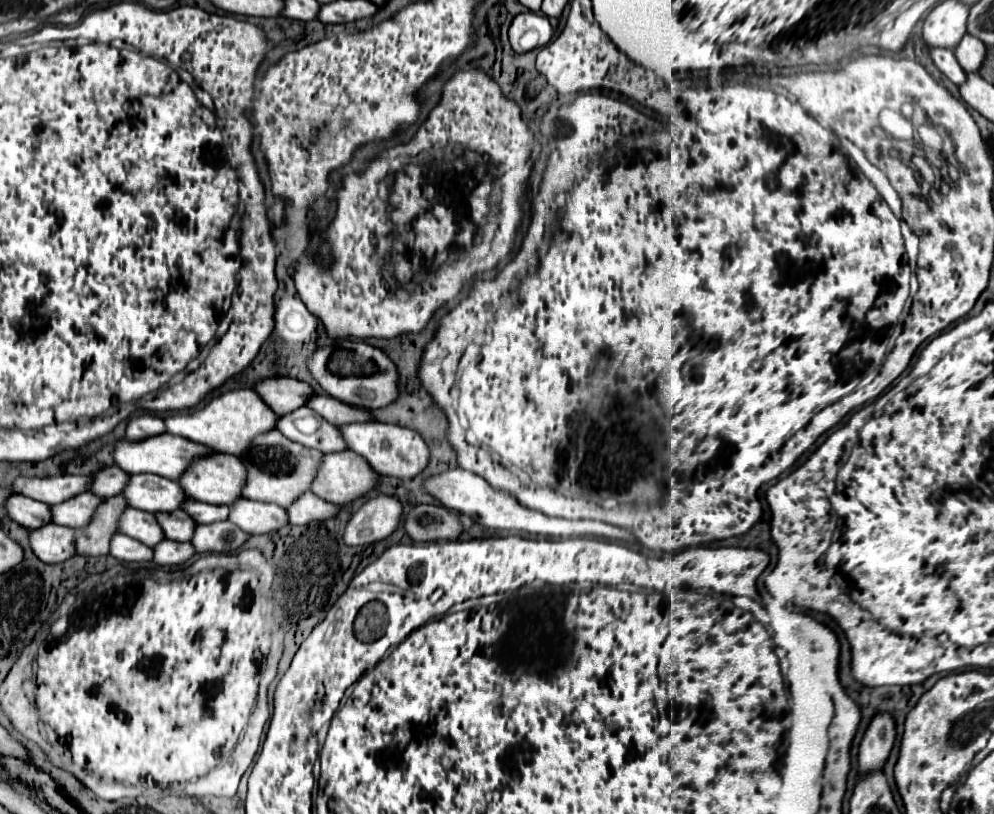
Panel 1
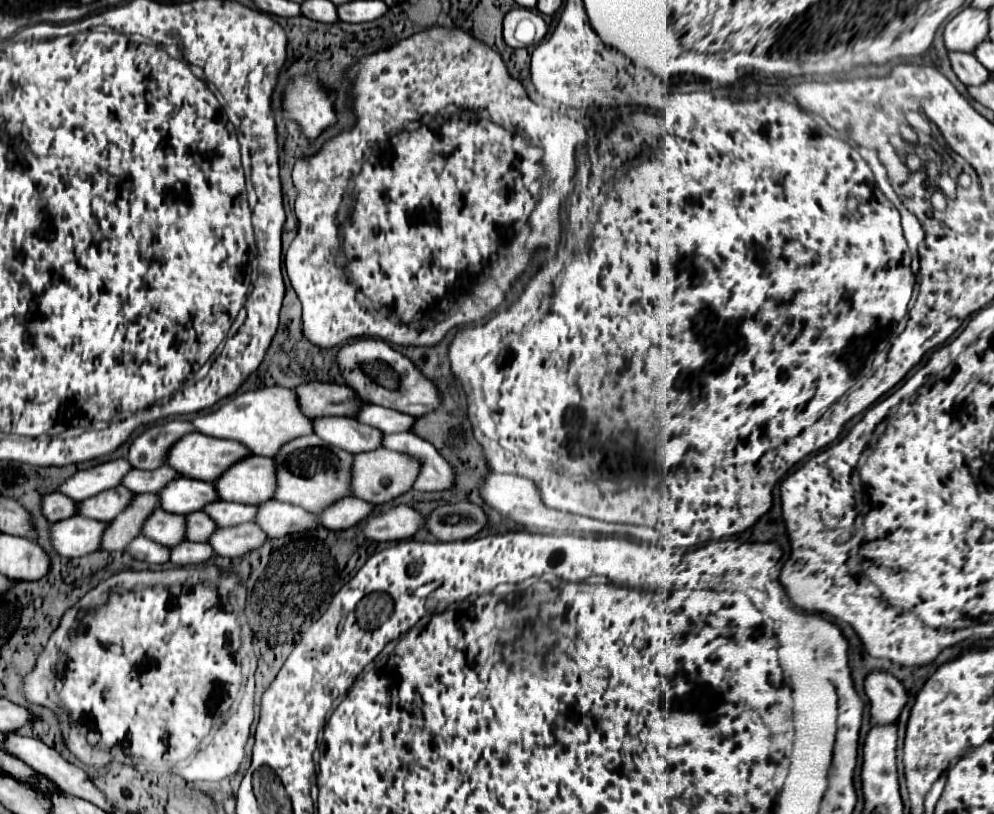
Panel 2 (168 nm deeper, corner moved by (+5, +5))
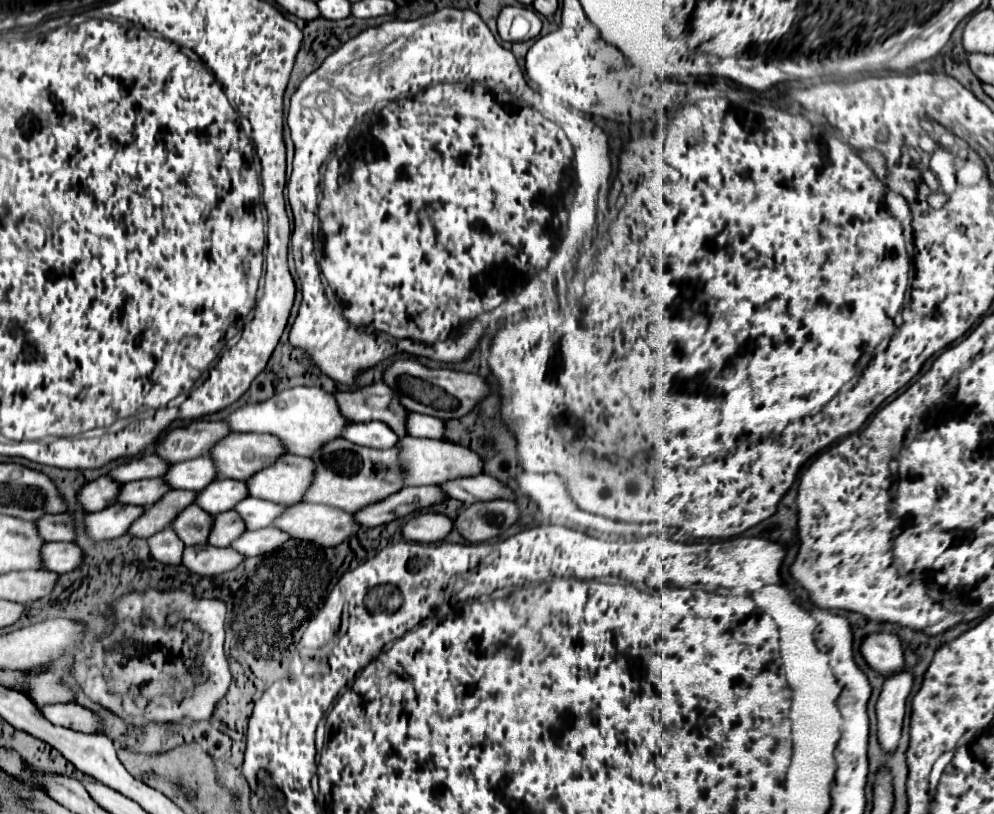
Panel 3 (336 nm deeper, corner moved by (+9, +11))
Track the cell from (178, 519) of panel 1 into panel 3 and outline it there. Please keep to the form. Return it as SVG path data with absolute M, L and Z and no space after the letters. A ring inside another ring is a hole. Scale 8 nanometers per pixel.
M222 512L214 516L214 526L210 532L210 544L212 546L230 546L236 536L242 536L246 532L246 524L238 512Z

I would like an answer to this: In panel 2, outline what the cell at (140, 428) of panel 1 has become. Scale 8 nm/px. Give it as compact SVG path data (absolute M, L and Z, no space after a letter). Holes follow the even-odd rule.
M182 420L152 424L130 444L128 462L140 470L158 468L164 464L164 450L168 450L168 446L176 442L180 434L188 434L188 432L194 432L194 430L192 426L188 426L188 422L182 422Z

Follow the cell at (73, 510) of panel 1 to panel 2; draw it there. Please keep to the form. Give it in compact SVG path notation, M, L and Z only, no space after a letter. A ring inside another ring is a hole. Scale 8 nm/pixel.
M122 486L104 490L88 500L82 500L76 504L76 514L78 516L86 516L92 520L100 520L100 522L110 522L112 518L116 518L116 514L120 512L120 506L124 506L124 502L128 502L128 498L132 498L130 490L124 490Z

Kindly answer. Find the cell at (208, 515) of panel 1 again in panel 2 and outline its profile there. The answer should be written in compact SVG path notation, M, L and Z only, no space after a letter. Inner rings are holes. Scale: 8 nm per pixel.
M216 500L206 504L202 512L206 512L216 522L216 526L232 526L232 524L252 522L252 514L256 514L256 508L248 504Z

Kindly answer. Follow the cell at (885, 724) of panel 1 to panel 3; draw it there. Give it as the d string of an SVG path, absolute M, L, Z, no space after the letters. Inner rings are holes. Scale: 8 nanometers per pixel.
M876 632L866 636L860 652L866 662L886 678L904 668L904 648L892 632Z

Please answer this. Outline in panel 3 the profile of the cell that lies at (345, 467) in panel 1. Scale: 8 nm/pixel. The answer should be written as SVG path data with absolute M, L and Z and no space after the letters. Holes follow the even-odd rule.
M404 436L398 442L400 460L406 468L406 486L424 486L424 484L442 484L456 480L460 476L478 476L484 472L484 460L470 448L462 448L460 444L428 440L428 438L412 438Z

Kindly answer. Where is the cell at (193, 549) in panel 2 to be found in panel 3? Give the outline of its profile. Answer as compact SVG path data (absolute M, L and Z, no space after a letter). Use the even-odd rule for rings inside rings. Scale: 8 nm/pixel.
M188 546L184 550L182 564L200 576L218 576L222 572L234 570L244 562L244 554L232 548L214 548L206 546Z

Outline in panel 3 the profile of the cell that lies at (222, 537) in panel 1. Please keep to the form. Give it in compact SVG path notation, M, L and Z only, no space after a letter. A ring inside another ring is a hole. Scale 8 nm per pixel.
M280 528L246 530L238 540L232 542L232 548L242 552L244 556L262 556L280 548L286 540L290 540L290 536Z

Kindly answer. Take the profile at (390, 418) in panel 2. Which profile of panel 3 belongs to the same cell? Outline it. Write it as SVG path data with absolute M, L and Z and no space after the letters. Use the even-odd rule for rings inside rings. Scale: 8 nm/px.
M410 414L408 418L408 434L418 436L418 438L434 438L434 440L446 440L446 422L438 420L434 416L424 416L424 414Z

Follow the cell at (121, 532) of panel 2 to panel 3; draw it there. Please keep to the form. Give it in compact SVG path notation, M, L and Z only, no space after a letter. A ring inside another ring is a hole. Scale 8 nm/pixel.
M190 490L168 492L160 502L146 508L144 516L140 516L136 524L132 524L132 530L128 530L128 534L138 538L150 538L152 534L168 528L172 520L176 520L176 516L182 512L182 508L190 506L196 500L196 496L198 492L190 492Z

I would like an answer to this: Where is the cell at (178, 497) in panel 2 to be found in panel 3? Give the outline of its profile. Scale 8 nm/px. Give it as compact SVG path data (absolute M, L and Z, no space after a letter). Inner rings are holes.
M216 480L198 494L196 504L210 514L234 510L238 502L248 498L248 486L242 480Z

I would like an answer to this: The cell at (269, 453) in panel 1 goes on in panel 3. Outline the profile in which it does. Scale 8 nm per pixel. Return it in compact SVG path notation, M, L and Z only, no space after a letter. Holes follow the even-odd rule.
M334 440L328 446L322 446L316 456L316 478L308 488L304 502L328 504L346 512L360 512L362 508L376 504L404 488L404 472L400 468L398 448L374 450L366 446L352 444L348 440Z

